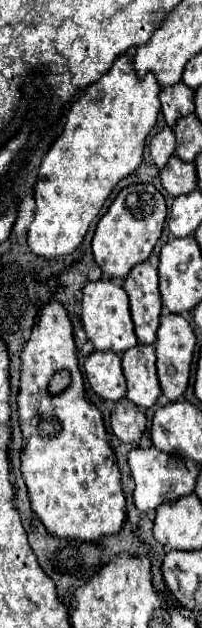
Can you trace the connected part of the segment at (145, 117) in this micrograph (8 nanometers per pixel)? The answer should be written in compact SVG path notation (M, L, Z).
M119 55L113 67L71 105L63 133L39 167L35 185L37 209L27 237L33 253L57 259L81 245L113 187L141 165L145 139L155 127L161 109L159 91L161 85L153 73L143 79L137 77L133 61L127 55Z

